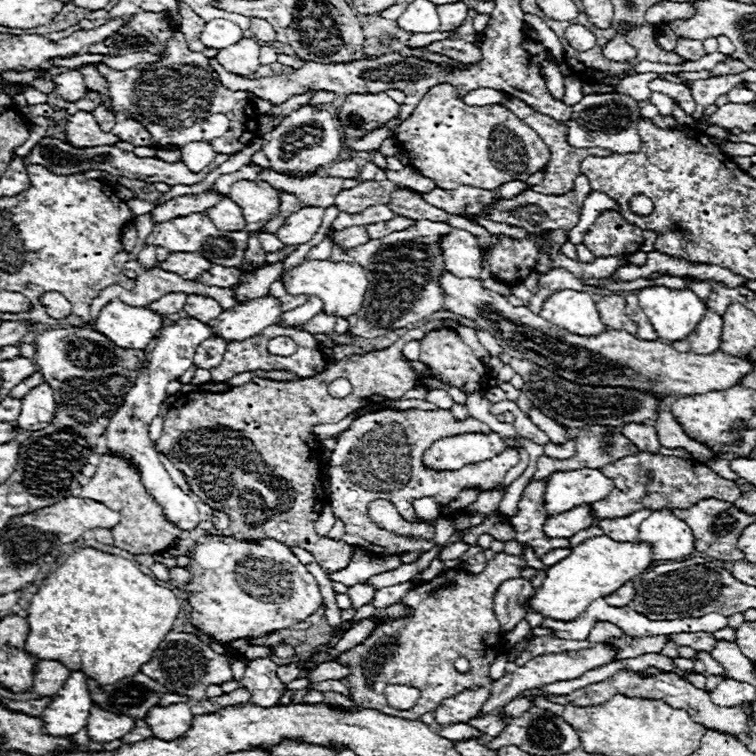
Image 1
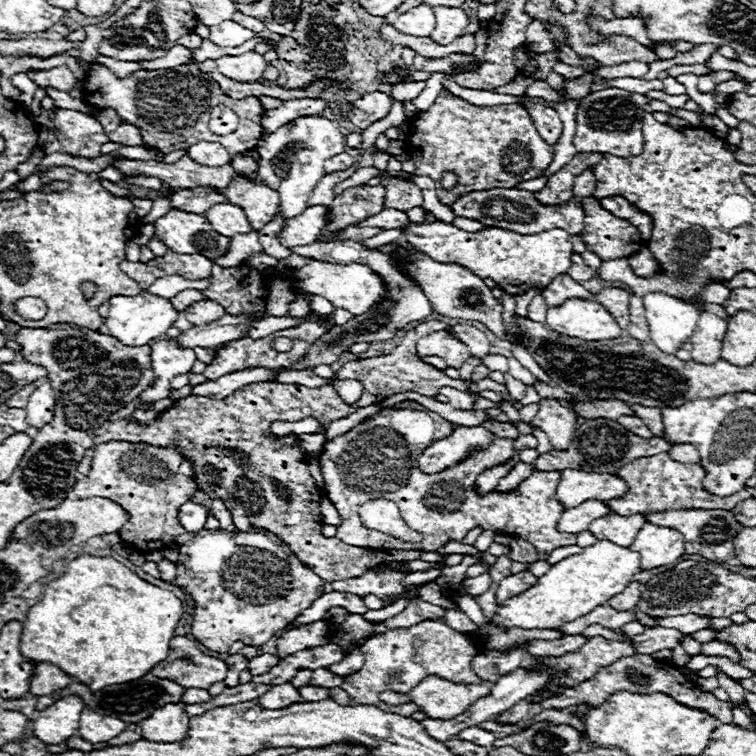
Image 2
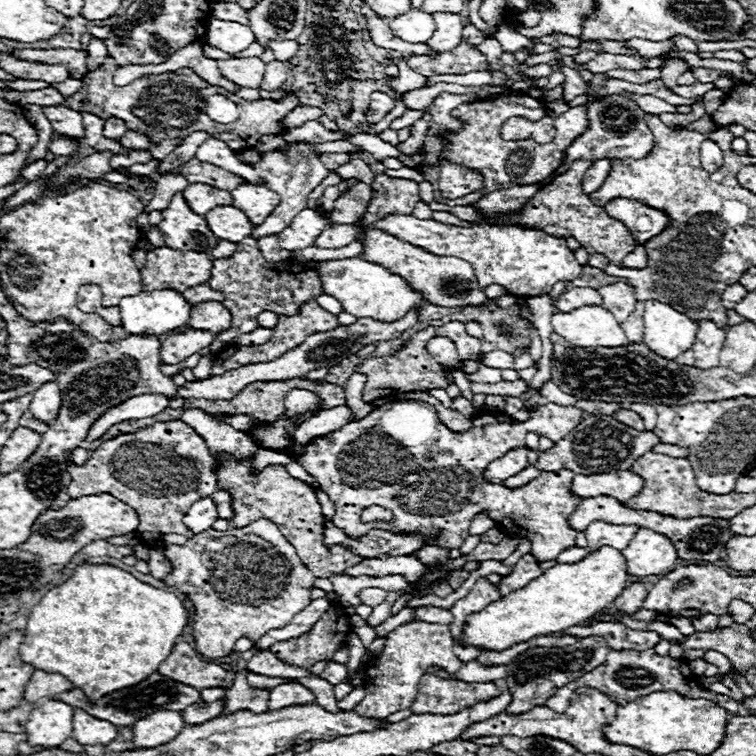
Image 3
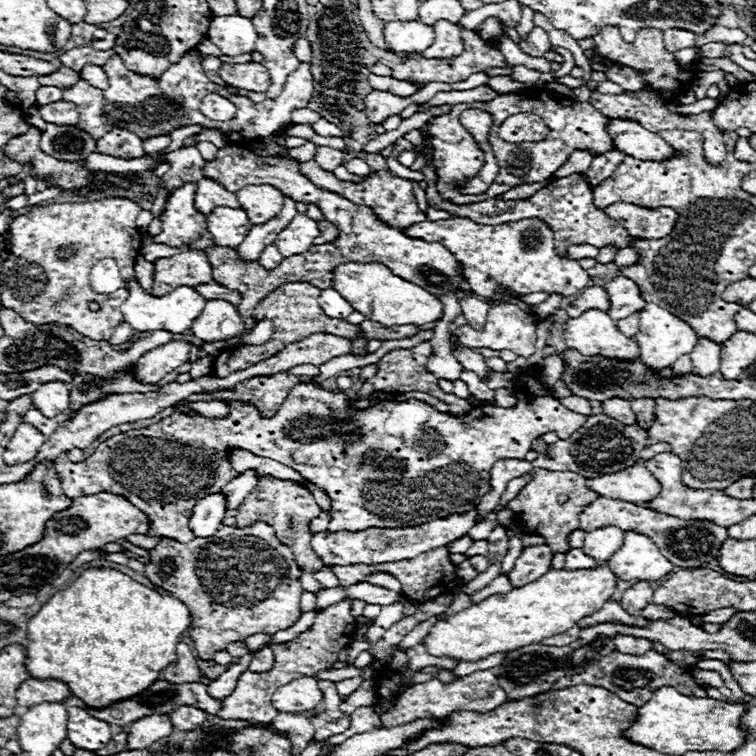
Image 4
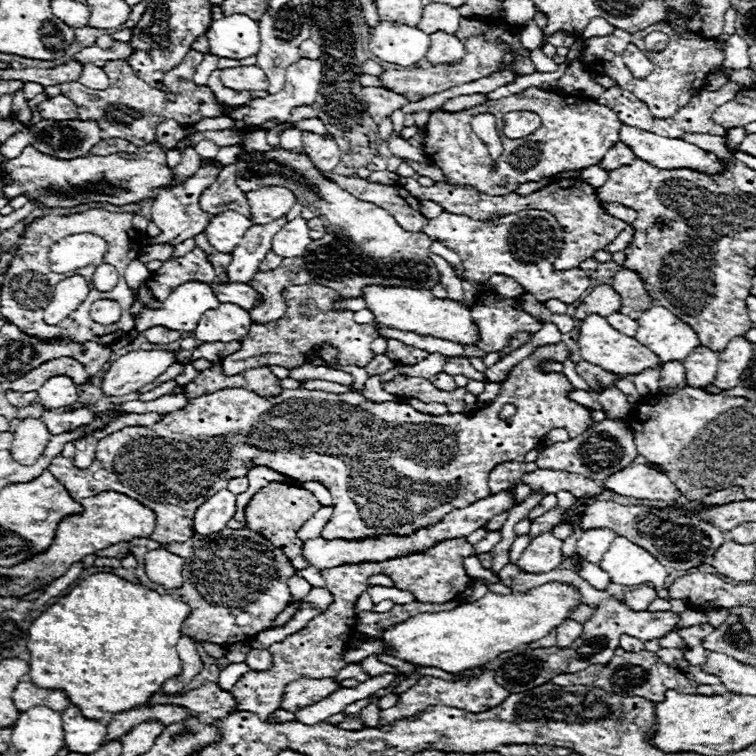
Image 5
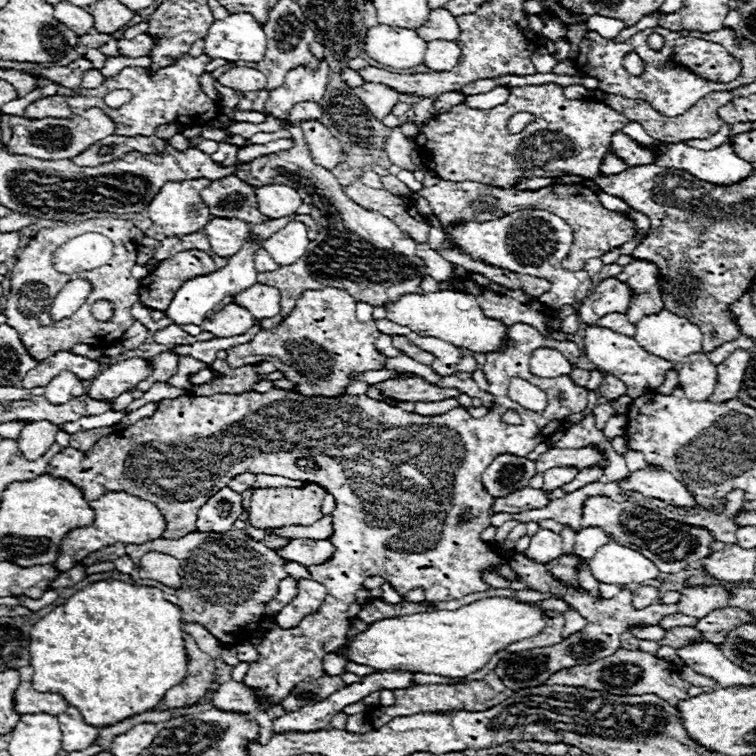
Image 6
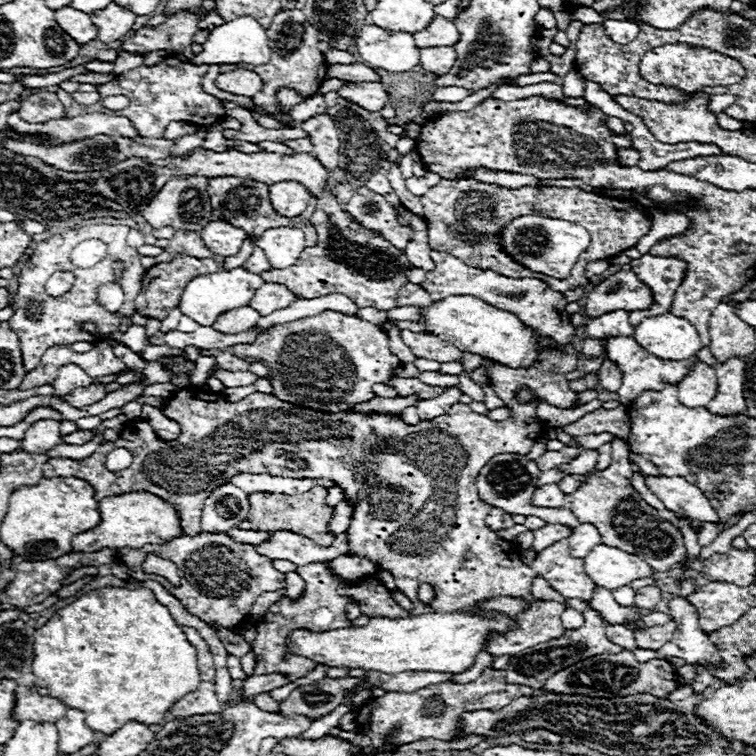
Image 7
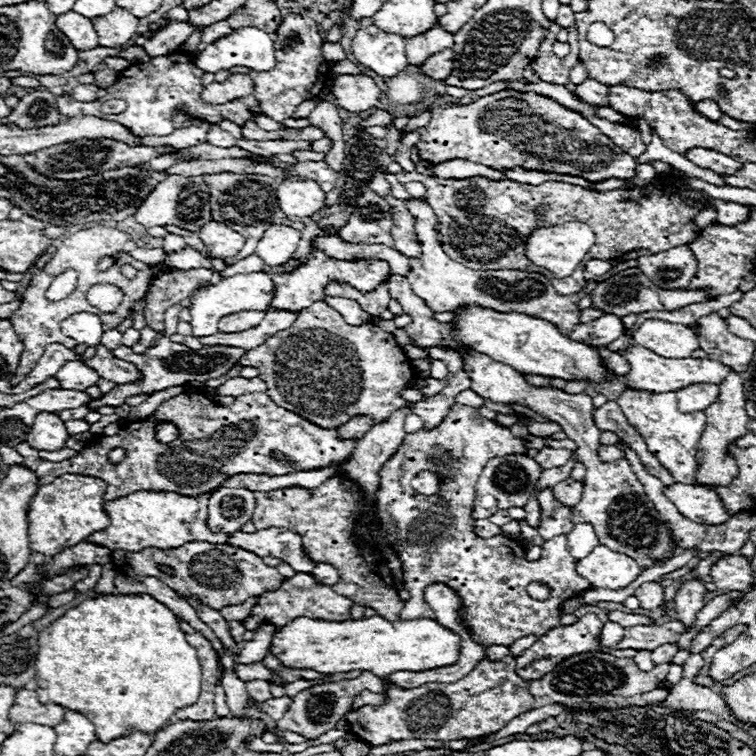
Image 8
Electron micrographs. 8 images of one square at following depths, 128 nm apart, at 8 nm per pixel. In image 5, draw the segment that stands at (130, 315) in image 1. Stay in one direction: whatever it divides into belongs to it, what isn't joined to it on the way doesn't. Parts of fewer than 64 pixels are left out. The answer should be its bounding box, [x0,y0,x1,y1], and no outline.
[124,259,220,332]

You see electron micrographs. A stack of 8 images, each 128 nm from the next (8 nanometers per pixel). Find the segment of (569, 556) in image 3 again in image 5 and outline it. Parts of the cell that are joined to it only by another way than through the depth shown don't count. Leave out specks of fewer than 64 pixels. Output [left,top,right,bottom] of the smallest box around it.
[578,560,610,590]

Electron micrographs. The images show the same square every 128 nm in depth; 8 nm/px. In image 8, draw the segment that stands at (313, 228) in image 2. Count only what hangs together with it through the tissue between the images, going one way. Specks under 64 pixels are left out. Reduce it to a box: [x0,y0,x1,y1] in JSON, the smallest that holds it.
[256,224,302,266]

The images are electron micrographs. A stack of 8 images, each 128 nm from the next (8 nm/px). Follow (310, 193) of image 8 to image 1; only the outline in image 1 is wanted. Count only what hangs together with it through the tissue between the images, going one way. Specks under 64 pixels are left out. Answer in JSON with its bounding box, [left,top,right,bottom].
[228,180,280,232]

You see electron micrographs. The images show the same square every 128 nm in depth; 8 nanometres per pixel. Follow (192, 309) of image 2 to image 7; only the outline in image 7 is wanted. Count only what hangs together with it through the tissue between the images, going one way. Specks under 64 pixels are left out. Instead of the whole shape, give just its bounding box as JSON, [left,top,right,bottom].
[212,306,260,334]

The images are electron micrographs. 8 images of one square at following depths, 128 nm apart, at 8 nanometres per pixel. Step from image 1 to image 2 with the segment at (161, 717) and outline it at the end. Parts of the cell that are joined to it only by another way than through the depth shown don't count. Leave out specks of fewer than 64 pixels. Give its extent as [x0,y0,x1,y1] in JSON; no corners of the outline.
[140,704,190,742]

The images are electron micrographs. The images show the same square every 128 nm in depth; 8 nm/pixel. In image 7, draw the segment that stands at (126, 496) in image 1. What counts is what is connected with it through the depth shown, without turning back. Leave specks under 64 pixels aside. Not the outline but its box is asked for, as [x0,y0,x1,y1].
[42,344,594,682]

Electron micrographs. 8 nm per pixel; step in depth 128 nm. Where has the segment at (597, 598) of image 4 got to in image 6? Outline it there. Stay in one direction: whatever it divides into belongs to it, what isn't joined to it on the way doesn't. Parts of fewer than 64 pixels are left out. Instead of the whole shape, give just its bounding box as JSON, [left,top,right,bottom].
[346,598,546,678]

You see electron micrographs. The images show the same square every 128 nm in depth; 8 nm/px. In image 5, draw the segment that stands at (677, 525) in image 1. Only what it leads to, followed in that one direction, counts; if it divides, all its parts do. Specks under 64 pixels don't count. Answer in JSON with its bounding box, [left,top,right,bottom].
[598,536,670,590]

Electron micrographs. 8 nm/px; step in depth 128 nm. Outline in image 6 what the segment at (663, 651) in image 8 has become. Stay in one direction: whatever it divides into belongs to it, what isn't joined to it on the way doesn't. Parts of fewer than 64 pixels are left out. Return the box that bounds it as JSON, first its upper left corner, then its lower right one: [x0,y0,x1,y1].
[678,642,752,686]

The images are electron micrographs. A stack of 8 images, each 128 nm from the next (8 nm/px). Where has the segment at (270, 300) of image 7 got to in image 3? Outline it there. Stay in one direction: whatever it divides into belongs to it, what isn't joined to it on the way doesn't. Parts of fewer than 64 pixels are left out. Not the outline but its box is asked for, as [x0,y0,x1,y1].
[182,284,222,306]

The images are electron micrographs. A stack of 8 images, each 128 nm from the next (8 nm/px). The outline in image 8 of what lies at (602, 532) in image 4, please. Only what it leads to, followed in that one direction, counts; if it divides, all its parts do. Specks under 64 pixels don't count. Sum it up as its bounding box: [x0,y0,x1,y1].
[568,522,600,560]

